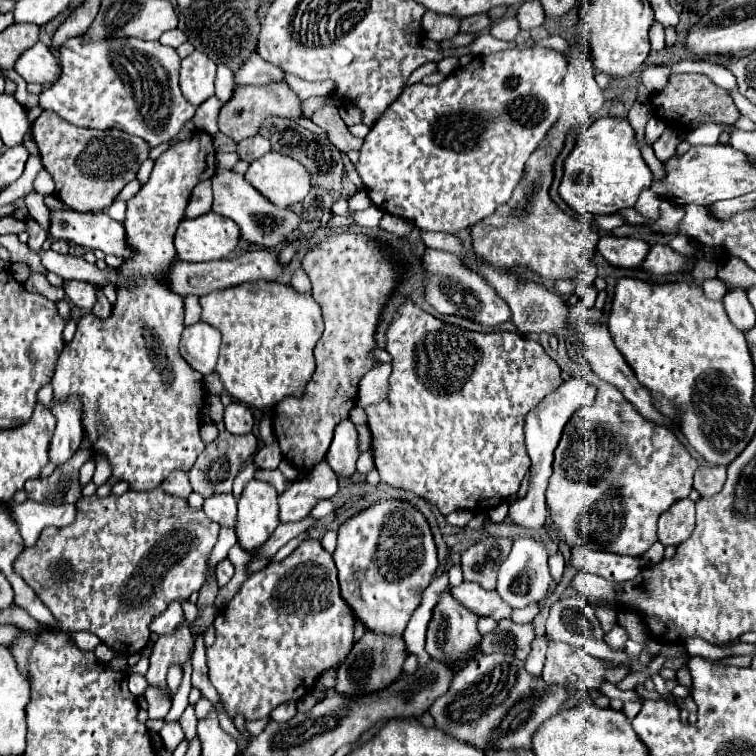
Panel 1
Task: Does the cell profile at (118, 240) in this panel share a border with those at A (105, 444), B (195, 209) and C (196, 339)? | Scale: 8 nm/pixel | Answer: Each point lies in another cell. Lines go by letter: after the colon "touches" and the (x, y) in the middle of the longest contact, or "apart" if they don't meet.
A: touches (127, 242)
B: apart
C: apart

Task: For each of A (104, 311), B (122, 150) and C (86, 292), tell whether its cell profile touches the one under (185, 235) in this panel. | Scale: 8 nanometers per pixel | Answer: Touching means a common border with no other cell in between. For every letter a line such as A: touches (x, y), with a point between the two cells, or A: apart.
A: apart
B: apart
C: apart

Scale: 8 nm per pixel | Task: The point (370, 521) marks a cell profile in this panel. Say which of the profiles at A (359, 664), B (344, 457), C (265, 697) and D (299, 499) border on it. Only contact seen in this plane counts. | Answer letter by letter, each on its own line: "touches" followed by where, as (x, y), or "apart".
A: touches (382, 634)
B: apart
C: touches (339, 589)
D: apart

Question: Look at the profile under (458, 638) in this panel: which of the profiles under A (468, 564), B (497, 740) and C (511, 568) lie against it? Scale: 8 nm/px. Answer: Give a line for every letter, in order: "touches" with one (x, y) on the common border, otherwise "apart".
A: apart
B: touches (467, 663)
C: apart

